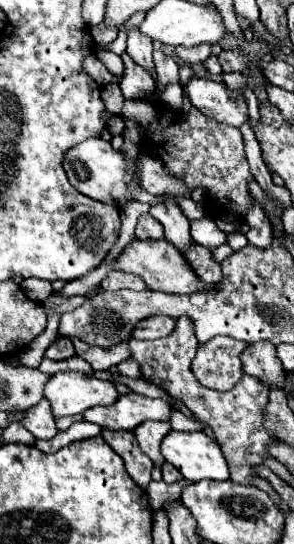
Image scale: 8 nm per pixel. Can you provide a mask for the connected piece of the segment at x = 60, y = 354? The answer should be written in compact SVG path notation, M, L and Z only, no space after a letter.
M57 337L45 351L45 357L53 359L53 361L63 361L73 355L75 355L75 347L73 347L71 339L67 339L67 337Z

